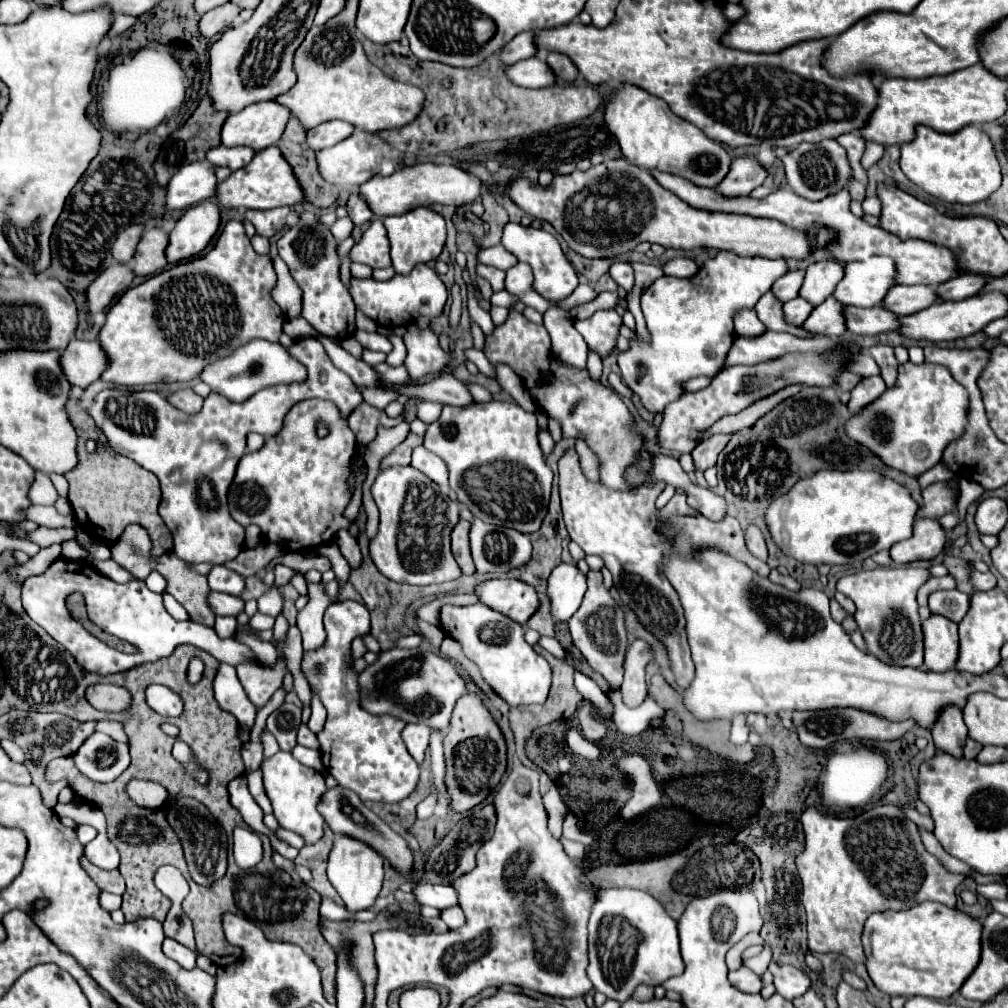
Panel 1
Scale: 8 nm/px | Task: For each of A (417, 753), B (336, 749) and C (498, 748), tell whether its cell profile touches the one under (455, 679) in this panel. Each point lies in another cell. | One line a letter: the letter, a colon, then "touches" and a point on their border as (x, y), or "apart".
A: touches (420, 723)
B: touches (372, 713)
C: touches (452, 712)

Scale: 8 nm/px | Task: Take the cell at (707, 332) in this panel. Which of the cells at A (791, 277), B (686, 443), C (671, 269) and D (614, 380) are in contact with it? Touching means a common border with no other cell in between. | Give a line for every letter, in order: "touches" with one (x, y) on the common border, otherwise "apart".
A: touches (778, 279)
B: touches (673, 401)
C: touches (683, 277)
D: touches (627, 384)

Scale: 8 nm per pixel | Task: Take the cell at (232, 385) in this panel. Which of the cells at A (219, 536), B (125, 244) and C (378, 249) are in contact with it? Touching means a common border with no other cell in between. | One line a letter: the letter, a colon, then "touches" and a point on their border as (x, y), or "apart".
A: touches (272, 385)
B: apart
C: apart

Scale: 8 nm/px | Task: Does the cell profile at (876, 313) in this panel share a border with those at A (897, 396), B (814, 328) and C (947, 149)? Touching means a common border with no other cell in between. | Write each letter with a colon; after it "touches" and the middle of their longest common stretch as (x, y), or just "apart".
A: apart
B: touches (844, 319)
C: apart

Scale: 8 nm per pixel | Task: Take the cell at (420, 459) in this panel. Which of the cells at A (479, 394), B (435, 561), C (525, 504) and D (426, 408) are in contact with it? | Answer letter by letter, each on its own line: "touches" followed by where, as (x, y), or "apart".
A: apart
B: touches (428, 477)
C: touches (442, 460)
D: apart

